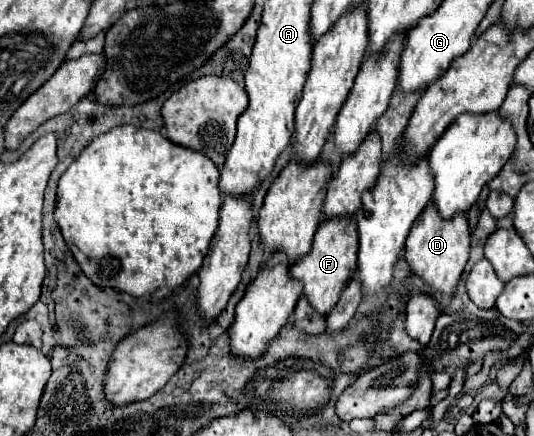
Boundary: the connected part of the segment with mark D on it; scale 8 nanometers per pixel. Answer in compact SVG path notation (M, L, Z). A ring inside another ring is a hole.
M431 201L423 209L419 221L415 221L415 225L407 235L405 257L407 257L409 269L413 273L419 273L429 287L433 287L435 291L453 295L459 283L459 277L463 273L463 267L469 259L469 247L471 247L471 229L465 213L459 213L457 217L451 217L451 219L443 219L435 203Z

